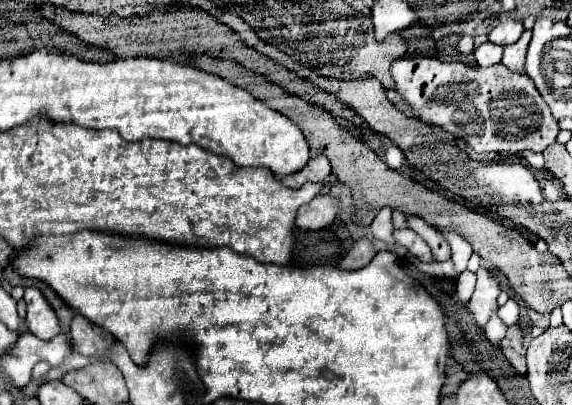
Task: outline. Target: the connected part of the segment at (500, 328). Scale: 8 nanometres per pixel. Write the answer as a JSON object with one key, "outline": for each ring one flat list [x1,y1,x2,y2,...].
{"outline":[[493,315,493,317,489,319,487,329,485,329,485,337,487,337,495,347,501,345,501,341,503,341,503,337,505,337,505,325,499,321,497,315]]}

